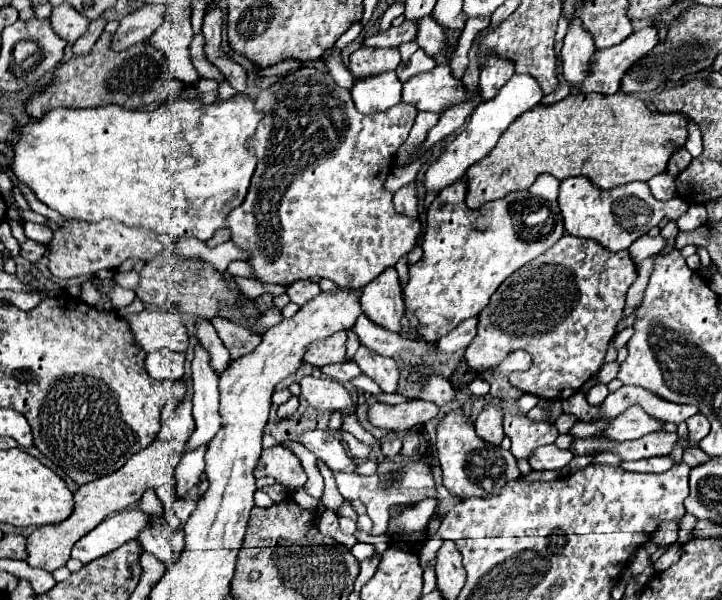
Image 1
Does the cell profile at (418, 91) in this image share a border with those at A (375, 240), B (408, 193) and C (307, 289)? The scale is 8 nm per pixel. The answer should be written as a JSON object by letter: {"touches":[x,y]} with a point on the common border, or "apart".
{"A":{"touches":[410,104]},"B":"apart","C":"apart"}

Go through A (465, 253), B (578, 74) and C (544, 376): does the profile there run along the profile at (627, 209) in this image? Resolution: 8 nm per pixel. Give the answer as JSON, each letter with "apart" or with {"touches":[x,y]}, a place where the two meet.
{"A":{"touches":[559,207]},"B":"apart","C":{"touches":[596,242]}}

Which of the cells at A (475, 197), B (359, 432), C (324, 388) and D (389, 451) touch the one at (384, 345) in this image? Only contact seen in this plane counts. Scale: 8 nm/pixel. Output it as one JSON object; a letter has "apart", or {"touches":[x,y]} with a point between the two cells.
{"A":"apart","B":"apart","C":"apart","D":"apart"}

